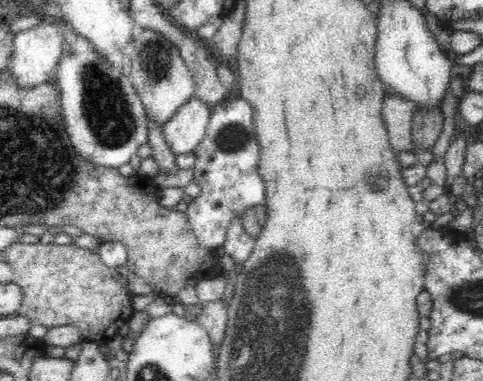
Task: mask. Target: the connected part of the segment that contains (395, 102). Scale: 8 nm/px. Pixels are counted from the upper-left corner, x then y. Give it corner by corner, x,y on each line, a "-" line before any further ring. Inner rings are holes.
385,95
381,104
391,146
399,153
411,152
415,154
419,164
428,166
433,164
433,151
430,148
421,149
415,145
411,134
411,126
415,108
405,98
397,95

